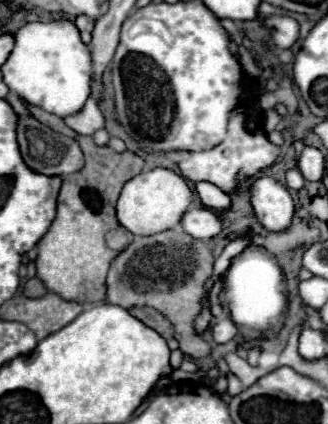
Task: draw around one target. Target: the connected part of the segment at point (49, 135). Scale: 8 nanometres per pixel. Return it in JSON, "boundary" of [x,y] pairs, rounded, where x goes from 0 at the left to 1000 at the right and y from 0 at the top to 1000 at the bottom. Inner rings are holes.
{"boundary":[[[58,274],[52,283],[52,335],[64,354],[64,373],[101,406],[137,410],[137,415],[204,415],[253,396],[253,358],[241,340],[223,325],[204,325],[192,316],[162,311],[137,292],[113,288],[95,274]]]}

